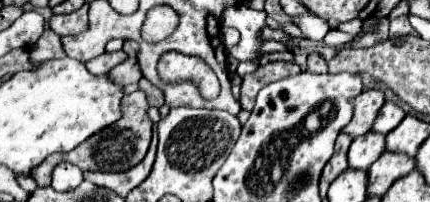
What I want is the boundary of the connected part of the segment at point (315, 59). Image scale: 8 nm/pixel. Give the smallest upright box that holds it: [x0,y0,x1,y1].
[307,52,327,74]

